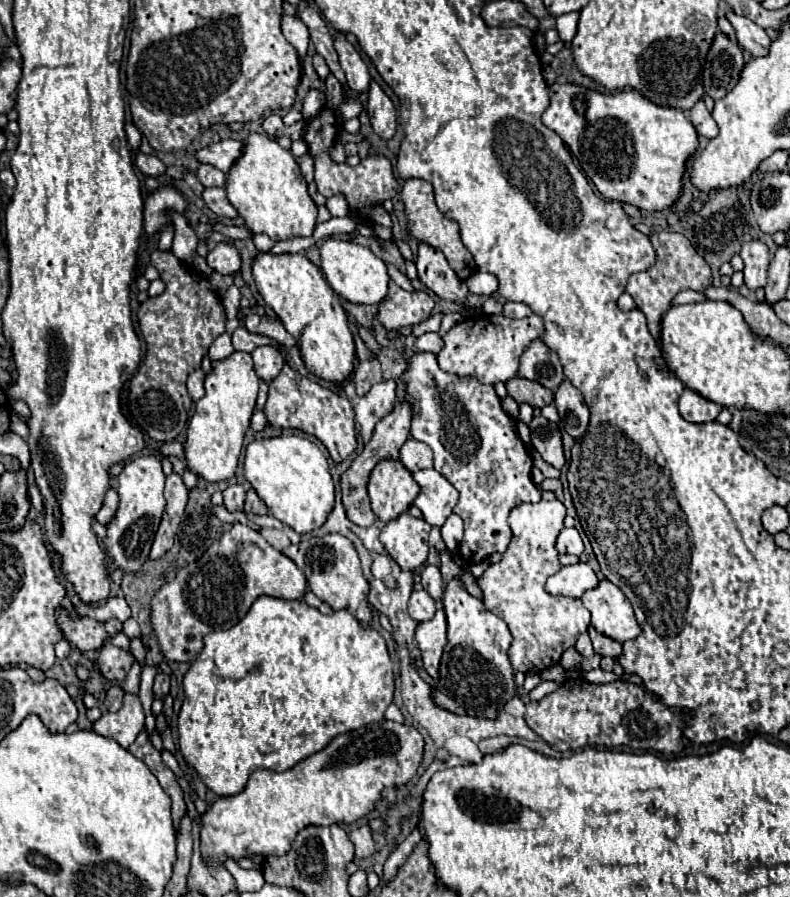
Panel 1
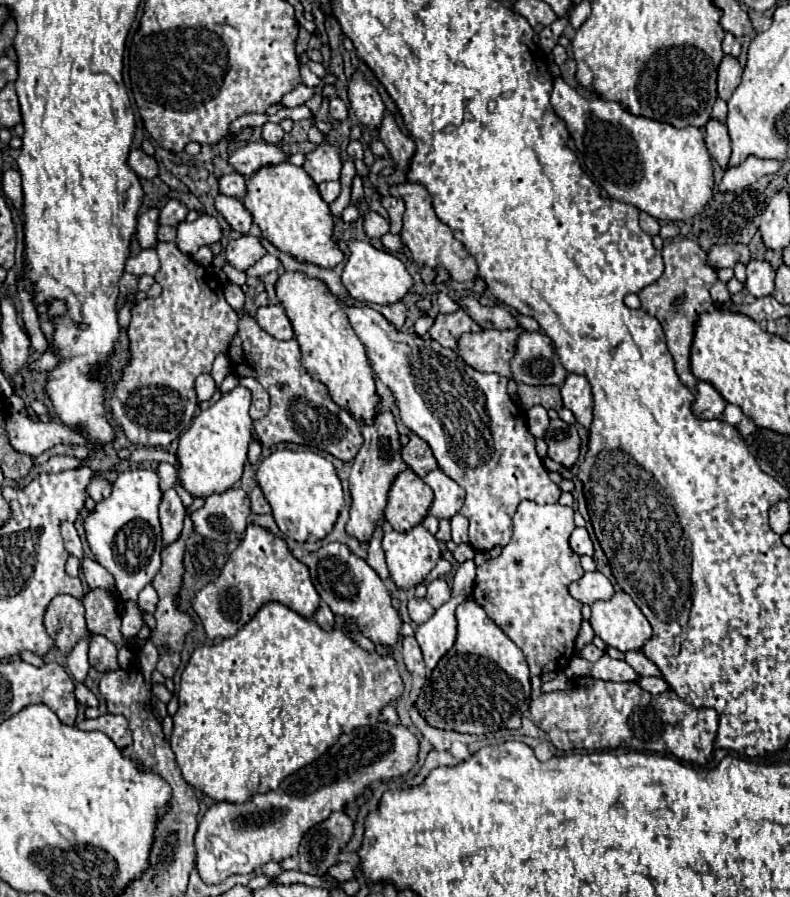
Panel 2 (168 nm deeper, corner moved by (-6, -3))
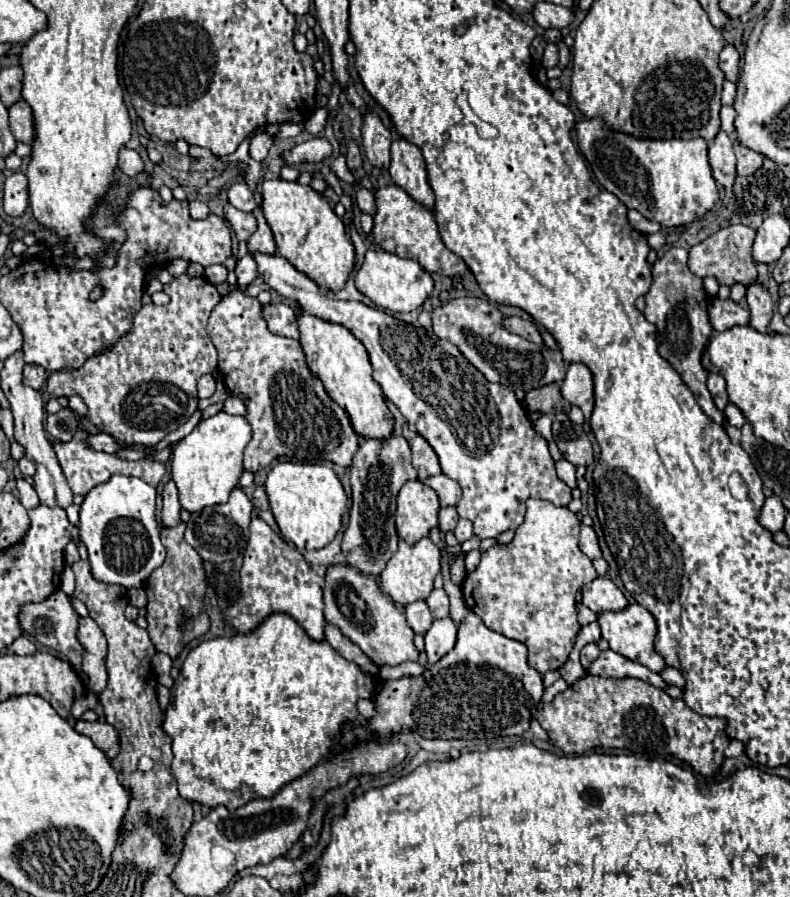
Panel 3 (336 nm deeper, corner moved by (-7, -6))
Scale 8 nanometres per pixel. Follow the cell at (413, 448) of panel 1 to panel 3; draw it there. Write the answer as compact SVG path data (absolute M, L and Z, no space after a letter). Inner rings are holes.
M417 435L413 439L411 451L413 451L413 467L419 471L421 479L427 479L431 475L439 475L441 473L437 453L433 451L433 447L421 435Z

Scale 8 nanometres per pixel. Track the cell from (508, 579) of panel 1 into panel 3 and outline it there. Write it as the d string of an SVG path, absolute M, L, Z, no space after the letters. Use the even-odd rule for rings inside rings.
M529 499L527 501L527 515L521 527L515 531L515 539L509 545L493 545L481 555L481 561L475 571L467 573L463 581L463 597L467 607L483 619L483 623L511 639L517 639L527 645L529 649L529 665L535 667L539 673L547 673L559 669L577 639L579 621L575 609L575 595L577 591L587 585L589 581L597 579L597 571L585 553L579 549L579 519L567 507L555 507L543 499Z

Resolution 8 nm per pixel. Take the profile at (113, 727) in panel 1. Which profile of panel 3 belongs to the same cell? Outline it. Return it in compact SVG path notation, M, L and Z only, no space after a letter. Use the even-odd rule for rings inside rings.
M79 719L75 723L75 731L81 735L87 735L105 753L105 757L113 759L119 753L119 735L117 735L115 727L111 727L109 723L101 723L101 721L87 723L87 721Z

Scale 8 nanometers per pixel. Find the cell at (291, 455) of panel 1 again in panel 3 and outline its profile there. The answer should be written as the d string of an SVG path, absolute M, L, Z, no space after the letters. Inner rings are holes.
M289 461L277 463L267 475L265 489L283 539L295 543L299 551L313 551L329 545L341 529L343 513L347 509L347 494L331 467Z

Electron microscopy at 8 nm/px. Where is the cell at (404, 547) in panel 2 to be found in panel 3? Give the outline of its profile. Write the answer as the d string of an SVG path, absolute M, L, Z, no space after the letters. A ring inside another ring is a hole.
M429 537L421 539L415 545L407 545L405 541L399 541L397 553L391 557L383 575L379 577L381 591L397 605L409 605L413 601L425 601L429 597L429 593L433 591L433 579L441 569L439 563L441 563L441 553Z

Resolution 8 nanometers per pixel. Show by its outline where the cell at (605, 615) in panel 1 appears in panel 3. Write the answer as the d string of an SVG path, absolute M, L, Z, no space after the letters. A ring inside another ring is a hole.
M633 603L629 607L625 607L623 611L617 611L617 613L601 613L597 617L599 625L601 625L601 635L603 639L607 639L609 643L609 649L613 649L615 653L623 655L625 659L629 661L635 661L635 663L641 663L645 667L649 667L651 671L655 673L661 673L667 665L663 661L663 657L655 651L655 637L657 637L657 623L655 623L655 617L641 605Z

